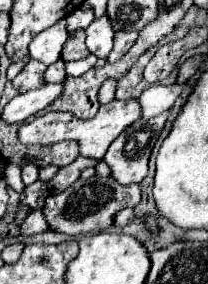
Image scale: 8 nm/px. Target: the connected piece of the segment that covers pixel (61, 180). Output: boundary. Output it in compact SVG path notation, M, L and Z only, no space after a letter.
M79 156L75 162L71 162L71 164L67 164L65 168L61 168L59 170L59 174L47 184L49 188L53 188L55 190L55 194L57 192L63 192L67 186L71 186L77 178L79 178L79 174L81 174L81 170L83 168L87 168L87 166L95 166L99 160L93 160L93 158L83 158L83 156Z

